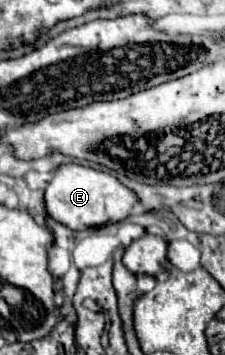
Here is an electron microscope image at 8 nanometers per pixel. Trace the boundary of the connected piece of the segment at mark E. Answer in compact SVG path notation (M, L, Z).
M61 164L55 168L53 178L45 188L45 210L55 222L71 228L71 230L87 230L99 228L107 222L121 222L129 216L137 196L123 186L115 176L93 170L81 164Z

